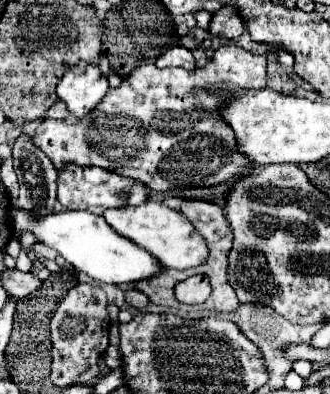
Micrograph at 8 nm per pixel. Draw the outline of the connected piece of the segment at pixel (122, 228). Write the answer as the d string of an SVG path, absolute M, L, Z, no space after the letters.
M145 202L143 206L125 206L125 208L111 208L103 214L105 222L123 238L131 240L139 248L147 250L155 260L159 260L165 268L193 268L207 260L207 244L203 238L193 230L191 222L183 218L177 210L171 210L159 202Z

